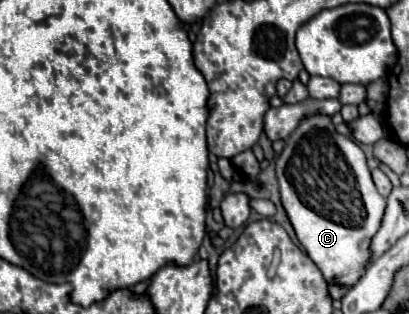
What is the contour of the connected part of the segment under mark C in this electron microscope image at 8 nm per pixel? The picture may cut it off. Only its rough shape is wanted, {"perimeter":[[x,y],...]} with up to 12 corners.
{"perimeter":[[306,115],[280,201],[326,281],[352,287],[386,199],[360,145]]}

